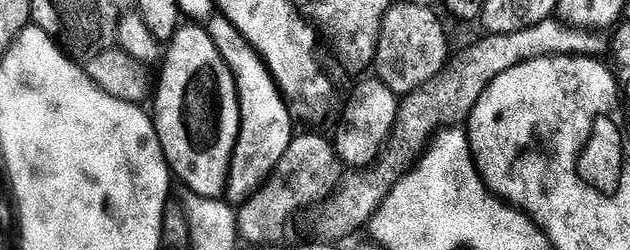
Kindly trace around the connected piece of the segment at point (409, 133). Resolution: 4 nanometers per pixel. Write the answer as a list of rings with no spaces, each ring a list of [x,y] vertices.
[[[554,17],[512,34],[485,36],[480,43],[458,56],[455,54],[436,78],[401,100],[388,145],[388,161],[378,175],[369,178],[369,184],[380,187],[380,197],[384,201],[394,185],[411,170],[416,155],[414,141],[427,140],[438,128],[458,125],[467,120],[481,93],[506,69],[548,55],[602,57],[607,50],[611,50],[613,43],[614,37],[609,30],[573,27]]]

